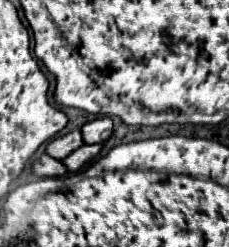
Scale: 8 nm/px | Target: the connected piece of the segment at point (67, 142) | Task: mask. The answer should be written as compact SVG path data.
M72 130L64 136L58 136L54 138L48 146L46 146L46 154L50 154L52 158L58 158L58 160L64 160L68 154L72 154L76 148L80 148L84 144L82 140L82 134L80 130Z

